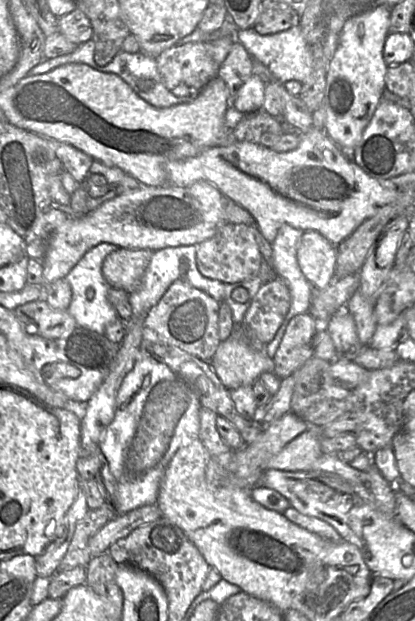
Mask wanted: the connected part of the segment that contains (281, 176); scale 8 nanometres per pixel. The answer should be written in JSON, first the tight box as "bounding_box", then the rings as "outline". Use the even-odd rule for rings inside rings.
{"bounding_box":[165,105,399,247],"outline":[[[322,105],[313,112],[312,119],[313,127],[301,133],[300,143],[292,151],[277,152],[255,143],[234,140],[227,145],[207,148],[194,157],[169,162],[165,167],[166,185],[186,188],[197,182],[212,184],[228,200],[253,216],[257,228],[270,244],[279,228],[287,224],[302,231],[317,231],[337,247],[382,207],[394,203],[399,190],[366,174],[348,152],[329,138],[324,130],[325,111]]]}

